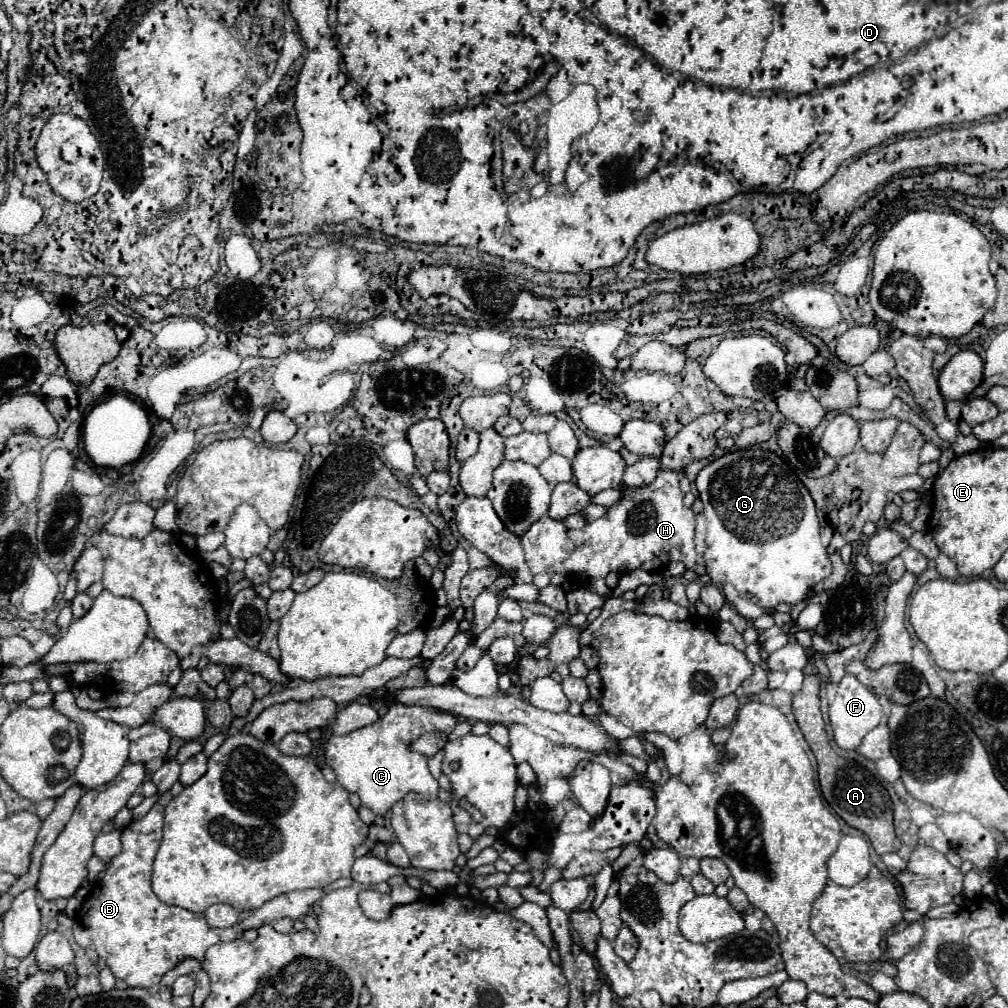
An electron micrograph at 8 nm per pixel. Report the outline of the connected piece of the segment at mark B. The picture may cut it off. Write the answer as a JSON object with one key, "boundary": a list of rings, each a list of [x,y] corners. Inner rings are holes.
{"boundary":[[[156,803],[142,819],[132,821],[124,831],[122,831],[122,851],[108,863],[106,873],[102,877],[102,881],[94,887],[92,895],[86,899],[86,903],[80,909],[80,923],[90,929],[90,937],[92,937],[92,945],[96,947],[96,953],[106,961],[106,965],[112,969],[116,979],[126,981],[130,987],[156,987],[160,985],[160,979],[166,971],[170,971],[172,967],[176,967],[182,959],[198,959],[204,961],[204,953],[208,947],[212,947],[214,943],[220,941],[234,941],[242,937],[244,929],[258,929],[264,923],[272,923],[276,919],[282,917],[292,917],[292,919],[302,919],[304,915],[310,913],[310,909],[320,901],[322,897],[322,889],[304,889],[304,891],[292,891],[292,893],[284,893],[280,897],[274,897],[272,901],[264,903],[260,909],[256,909],[250,917],[246,917],[242,923],[236,923],[228,929],[212,929],[206,921],[202,913],[192,913],[188,909],[182,907],[174,907],[174,905],[166,905],[162,903],[154,891],[152,891],[152,863],[156,857],[156,851],[160,847],[162,841],[162,827],[164,827],[164,805]]]}

